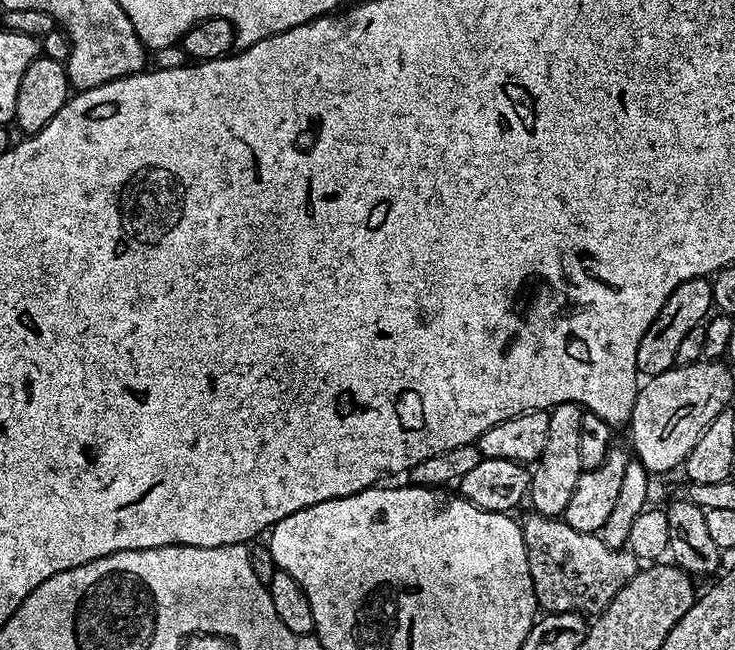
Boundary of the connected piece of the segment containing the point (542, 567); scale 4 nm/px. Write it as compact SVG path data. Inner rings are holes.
M534 511L527 513L528 517L522 520L524 541L528 547L528 565L530 578L534 586L537 605L545 613L549 612L579 612L581 614L599 614L608 607L608 603L615 598L618 590L630 582L638 571L638 561L631 552L624 548L611 548L604 544L599 535L591 532L574 530L562 518L543 516Z

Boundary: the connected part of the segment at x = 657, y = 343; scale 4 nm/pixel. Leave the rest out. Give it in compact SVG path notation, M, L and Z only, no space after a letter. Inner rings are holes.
M695 276L682 282L678 290L666 298L666 306L658 310L658 318L650 322L650 330L646 330L642 342L638 342L637 373L641 377L651 378L677 367L679 344L686 339L686 334L690 334L690 330L701 327L709 319L713 308L711 279Z

